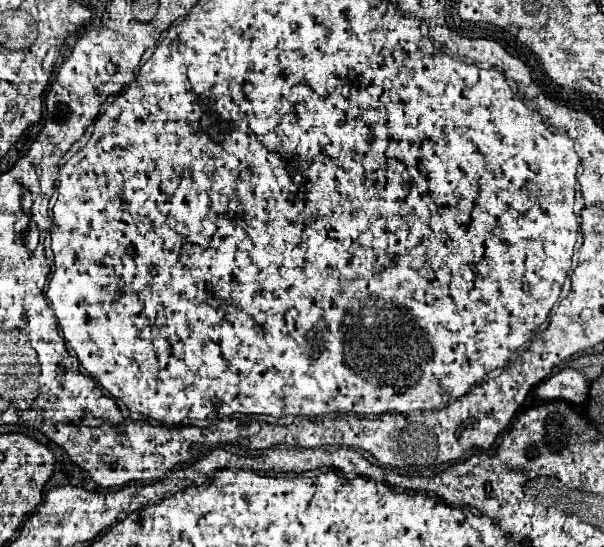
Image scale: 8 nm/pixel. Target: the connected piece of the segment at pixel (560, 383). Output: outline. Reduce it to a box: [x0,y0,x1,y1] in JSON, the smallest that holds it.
[534,369,588,403]

